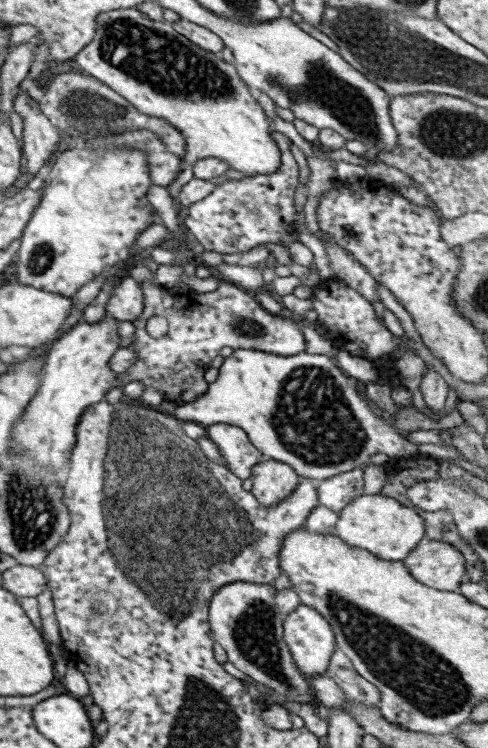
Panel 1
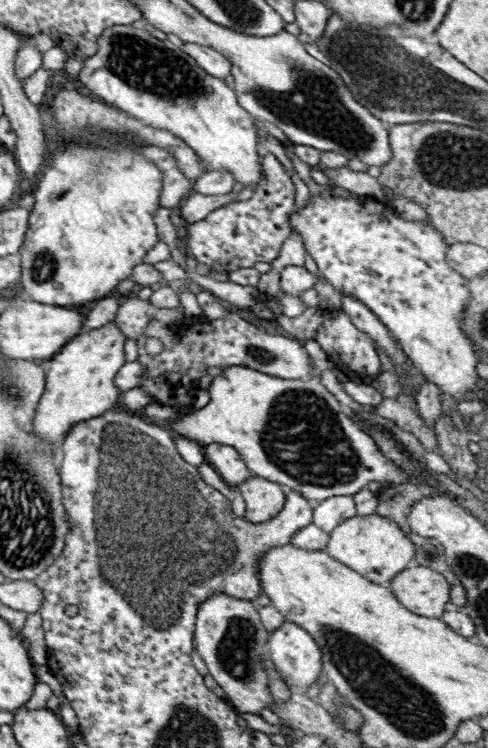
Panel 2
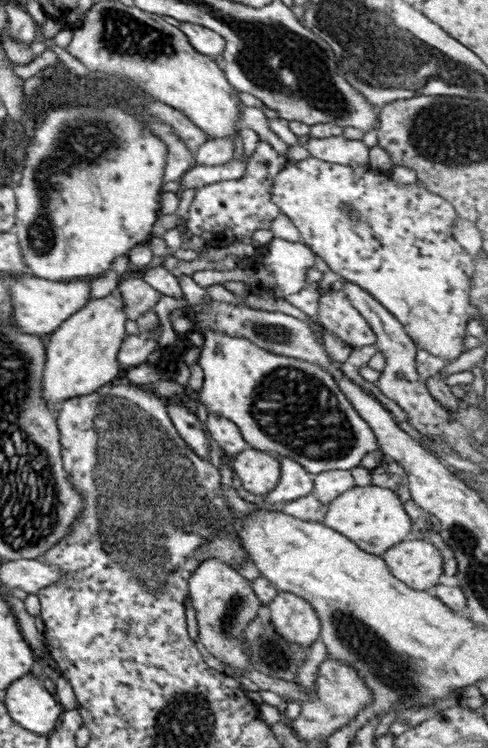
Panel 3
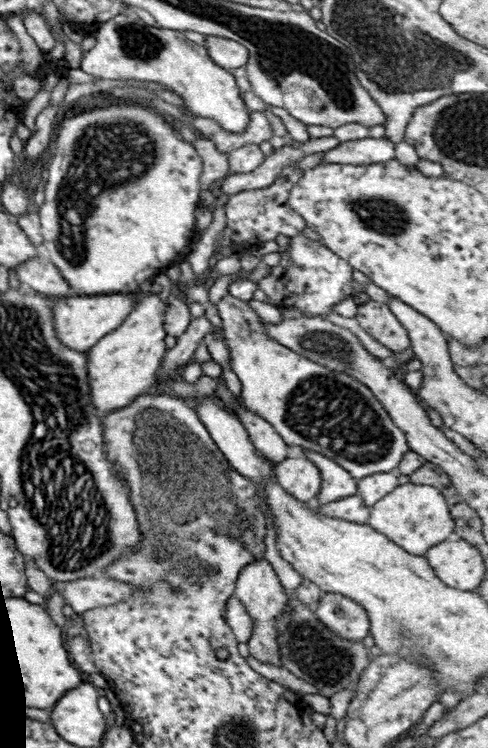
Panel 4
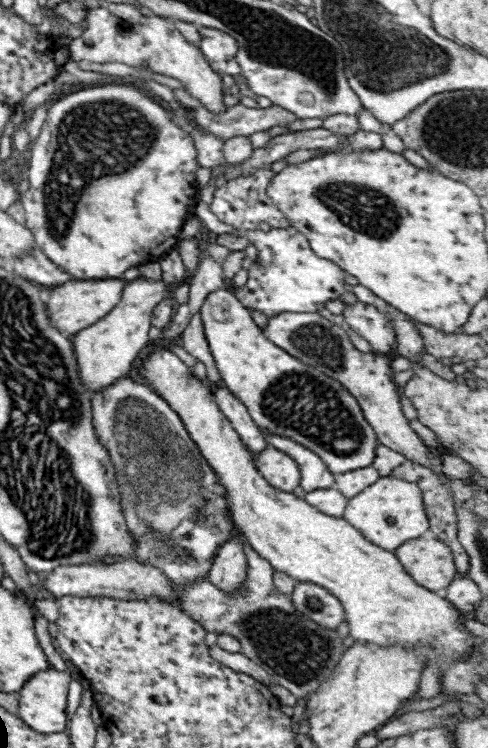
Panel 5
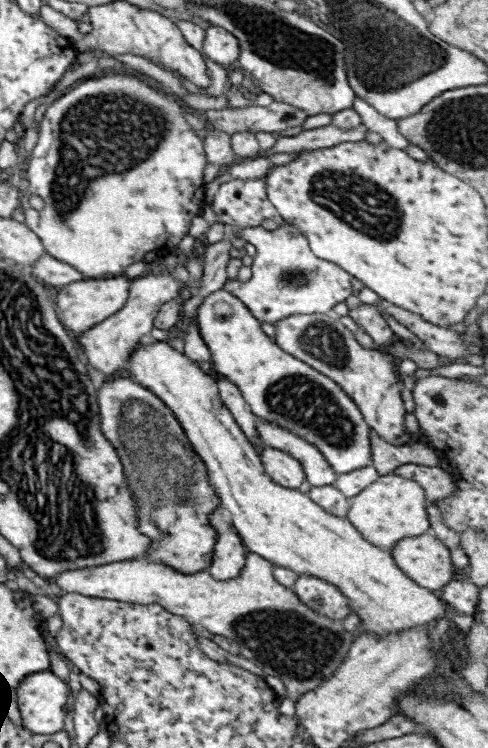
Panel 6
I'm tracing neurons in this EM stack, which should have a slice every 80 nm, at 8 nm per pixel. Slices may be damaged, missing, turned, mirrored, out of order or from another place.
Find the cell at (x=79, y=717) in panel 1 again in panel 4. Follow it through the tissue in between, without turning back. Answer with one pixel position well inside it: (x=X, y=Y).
(x=75, y=719)

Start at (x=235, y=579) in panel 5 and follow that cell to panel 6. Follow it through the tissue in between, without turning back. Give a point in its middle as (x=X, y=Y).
(x=228, y=553)

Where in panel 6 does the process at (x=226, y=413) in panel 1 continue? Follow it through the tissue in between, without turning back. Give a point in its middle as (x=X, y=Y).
(x=281, y=389)

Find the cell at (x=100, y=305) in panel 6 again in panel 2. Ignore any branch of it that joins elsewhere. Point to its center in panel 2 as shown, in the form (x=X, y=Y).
(x=28, y=330)

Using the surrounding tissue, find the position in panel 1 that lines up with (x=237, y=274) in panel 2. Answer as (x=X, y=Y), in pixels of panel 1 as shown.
(x=241, y=252)

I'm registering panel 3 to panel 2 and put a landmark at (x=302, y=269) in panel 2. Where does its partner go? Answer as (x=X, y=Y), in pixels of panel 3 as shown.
(x=295, y=244)

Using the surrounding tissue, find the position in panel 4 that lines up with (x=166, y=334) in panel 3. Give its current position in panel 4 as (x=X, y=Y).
(x=199, y=347)

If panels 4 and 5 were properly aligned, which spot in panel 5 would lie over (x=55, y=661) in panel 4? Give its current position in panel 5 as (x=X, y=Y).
(x=25, y=648)

